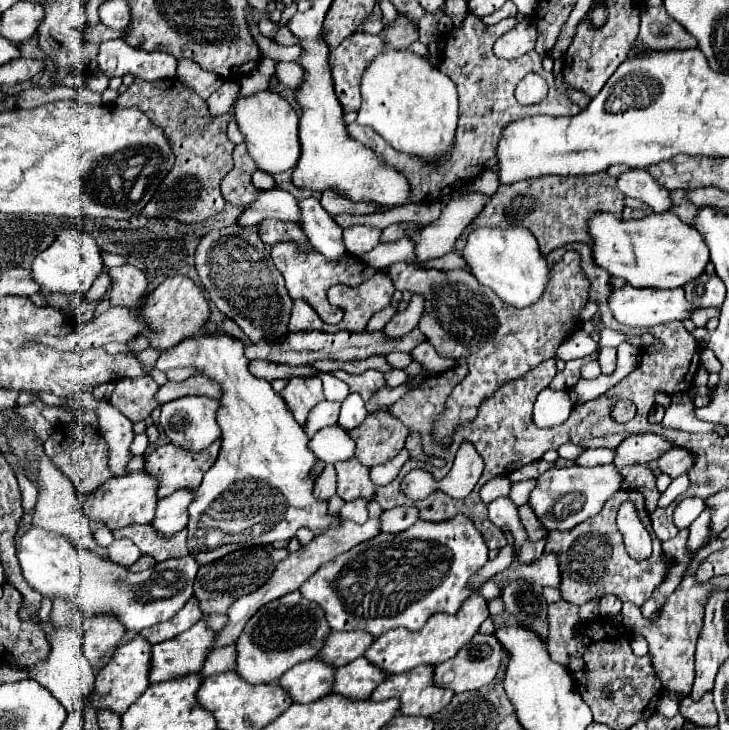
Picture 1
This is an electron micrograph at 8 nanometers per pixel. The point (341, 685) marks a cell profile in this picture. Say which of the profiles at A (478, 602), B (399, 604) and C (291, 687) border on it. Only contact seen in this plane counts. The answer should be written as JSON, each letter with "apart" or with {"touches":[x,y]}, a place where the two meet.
{"A":{"touches":[374,664]},"B":"apart","C":{"touches":[332,681]}}

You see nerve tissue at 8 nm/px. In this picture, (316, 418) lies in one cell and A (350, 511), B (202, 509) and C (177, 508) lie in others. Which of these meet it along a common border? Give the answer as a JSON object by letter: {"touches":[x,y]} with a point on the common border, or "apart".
{"A":"apart","B":{"touches":[305,432]},"C":"apart"}

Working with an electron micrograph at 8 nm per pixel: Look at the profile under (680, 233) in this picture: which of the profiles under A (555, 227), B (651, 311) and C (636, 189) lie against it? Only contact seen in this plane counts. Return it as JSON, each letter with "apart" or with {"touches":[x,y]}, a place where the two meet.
{"A":{"touches":[595,214]},"B":{"touches":[654,287]},"C":{"touches":[663,212]}}

